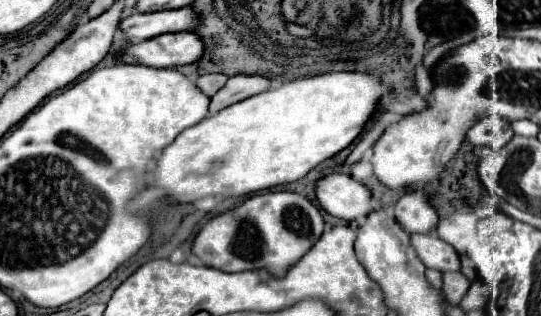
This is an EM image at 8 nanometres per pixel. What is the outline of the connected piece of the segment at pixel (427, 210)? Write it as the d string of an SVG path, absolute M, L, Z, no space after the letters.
M423 191L405 193L395 205L395 219L409 233L429 233L439 221L429 197Z

